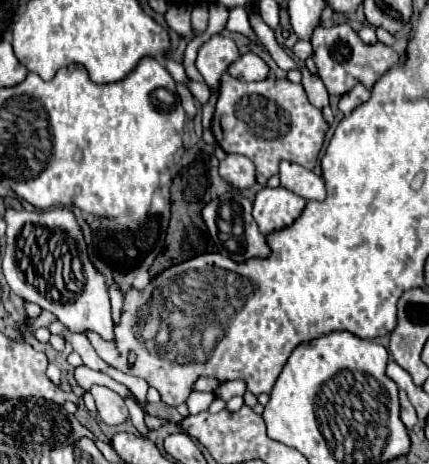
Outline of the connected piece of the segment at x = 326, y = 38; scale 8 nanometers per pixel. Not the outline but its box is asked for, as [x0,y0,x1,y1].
[312,25,400,95]

